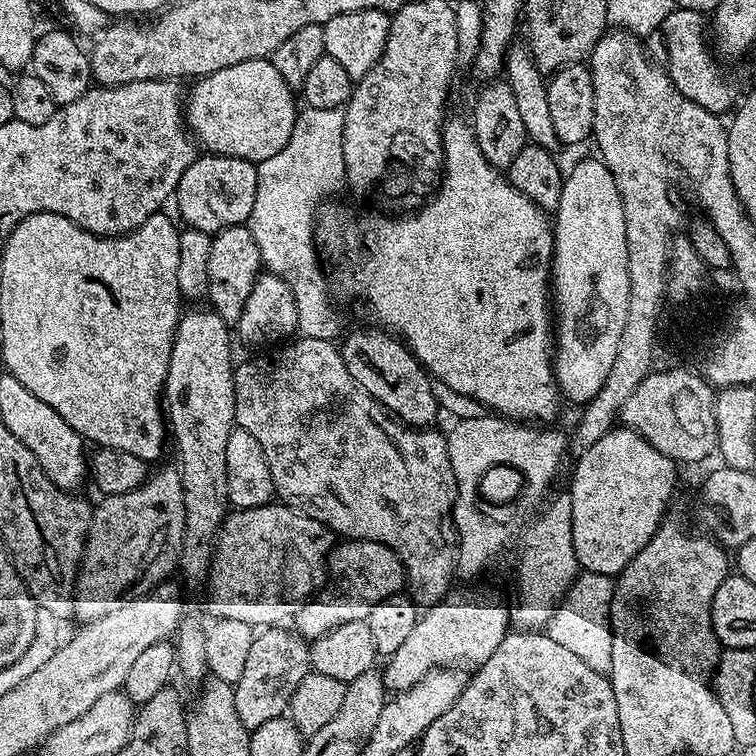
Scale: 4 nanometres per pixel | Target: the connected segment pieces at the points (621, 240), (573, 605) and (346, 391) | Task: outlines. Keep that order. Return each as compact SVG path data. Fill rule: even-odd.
M580 160L572 169L567 169L562 186L562 198L554 213L552 230L552 274L550 277L550 296L554 301L554 355L552 371L556 374L556 385L560 387L561 397L565 401L573 400L577 406L583 406L602 390L602 382L610 378L610 369L614 367L614 354L618 354L618 342L622 339L622 330L626 327L626 310L630 310L630 266L626 250L626 214L622 210L622 198L610 170L603 160Z
M581 571L573 580L568 595L560 601L558 607L549 615L547 634L554 642L566 646L566 650L578 654L590 670L607 673L610 666L610 646L612 630L608 627L608 607L612 601L613 577L594 572Z
M300 336L264 353L265 356L235 365L236 422L262 445L262 454L270 462L276 496L289 508L322 522L333 533L341 532L341 537L373 540L394 549L404 564L406 584L410 592L412 588L415 603L437 604L449 595L452 575L455 577L458 572L458 537L452 519L456 479L447 439L432 432L436 430L409 428L385 412L350 378L350 370L346 370L333 341Z

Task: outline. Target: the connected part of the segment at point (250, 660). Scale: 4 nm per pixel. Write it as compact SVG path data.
M268 626L257 631L254 646L250 646L250 654L246 657L246 667L242 669L242 678L238 678L234 685L234 706L238 710L238 718L242 718L242 726L251 730L270 722L270 718L285 715L288 704L294 698L294 690L298 690L302 678L306 678L311 667L312 653L309 641L299 632L288 626Z

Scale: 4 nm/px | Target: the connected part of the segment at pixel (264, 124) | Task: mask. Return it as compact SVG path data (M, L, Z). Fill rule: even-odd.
M265 58L262 60L251 60L250 62L238 62L238 66L226 66L226 70L218 70L209 76L199 77L193 84L196 85L193 86L192 93L187 93L186 96L186 128L198 141L201 149L218 156L233 156L234 158L259 162L266 158L271 158L274 154L278 154L278 150L282 150L282 146L286 146L286 142L290 142L290 130L294 130L298 100L296 104L295 98L292 97L295 96L293 88L284 81L282 74L278 74L278 70L274 70L271 59Z

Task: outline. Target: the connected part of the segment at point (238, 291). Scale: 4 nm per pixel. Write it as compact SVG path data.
M235 224L229 228L224 228L221 232L215 233L210 246L210 270L208 271L208 295L206 297L211 311L216 312L218 318L225 320L228 325L236 326L239 318L242 316L243 307L246 306L246 300L254 289L255 280L259 278L261 273L262 265L260 263L258 242L254 242L254 234L250 234L247 226Z

